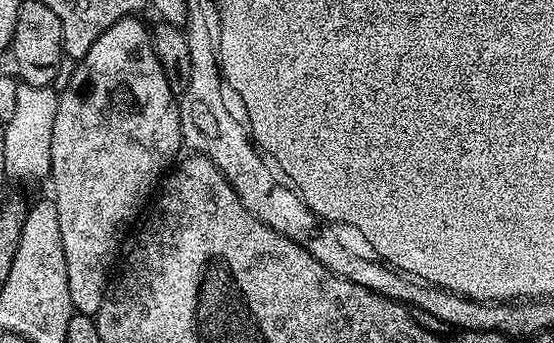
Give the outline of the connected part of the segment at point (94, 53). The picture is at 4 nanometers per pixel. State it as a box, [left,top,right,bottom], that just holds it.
[51,17,183,317]

